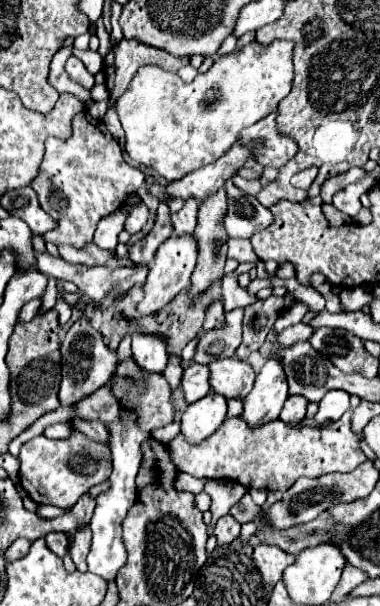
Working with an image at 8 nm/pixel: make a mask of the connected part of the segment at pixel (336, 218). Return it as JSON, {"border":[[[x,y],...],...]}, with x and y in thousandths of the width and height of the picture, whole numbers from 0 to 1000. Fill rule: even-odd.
{"border":[[[853,335],[853,338],[847,338],[847,351],[853,351],[858,365],[863,365],[863,375],[889,375],[889,371],[905,371],[905,368],[926,368],[926,361],[921,361],[916,355],[895,351],[879,338]]]}

